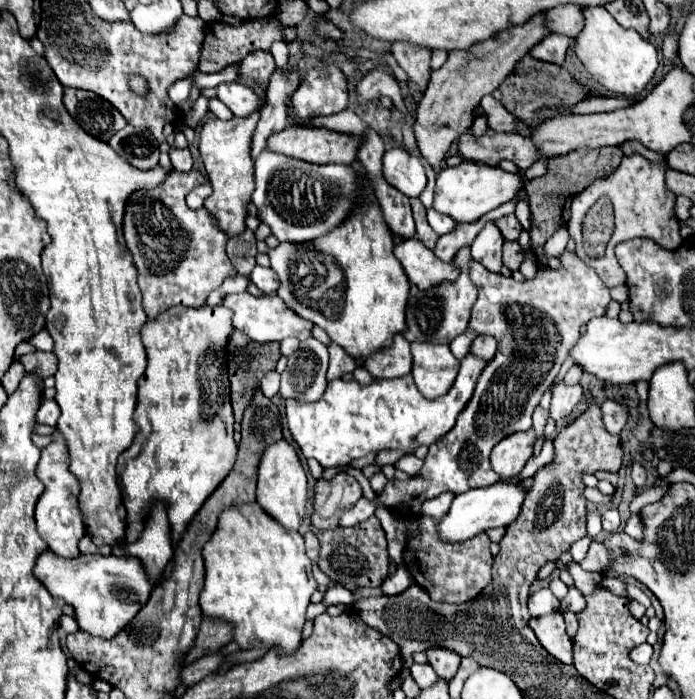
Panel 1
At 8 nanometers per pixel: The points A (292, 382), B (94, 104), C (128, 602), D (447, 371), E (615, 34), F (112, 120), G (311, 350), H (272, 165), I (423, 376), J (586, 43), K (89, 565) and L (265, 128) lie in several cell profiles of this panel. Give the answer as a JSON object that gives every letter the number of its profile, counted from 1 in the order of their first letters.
{"A":1,"B":2,"C":3,"D":4,"E":5,"F":2,"G":1,"H":6,"I":4,"J":5,"K":3,"L":7}

